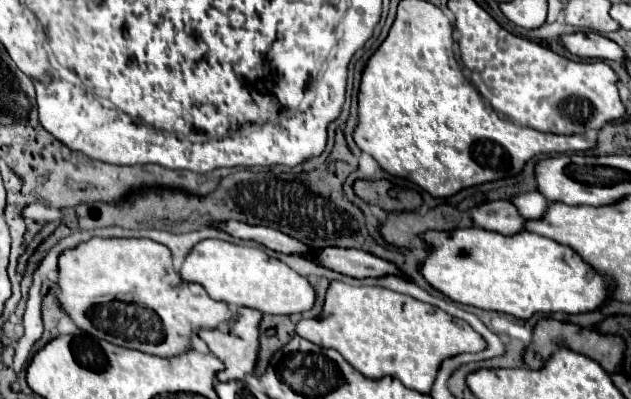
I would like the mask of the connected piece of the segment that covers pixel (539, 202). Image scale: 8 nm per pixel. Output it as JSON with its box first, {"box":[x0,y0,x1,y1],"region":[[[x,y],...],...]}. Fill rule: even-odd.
{"box":[511,191,549,219],"region":[[[531,191],[531,193],[519,193],[515,197],[511,197],[511,203],[517,205],[519,215],[523,215],[525,219],[539,219],[543,217],[545,209],[549,203],[545,203],[545,197],[541,197],[541,193]]]}

